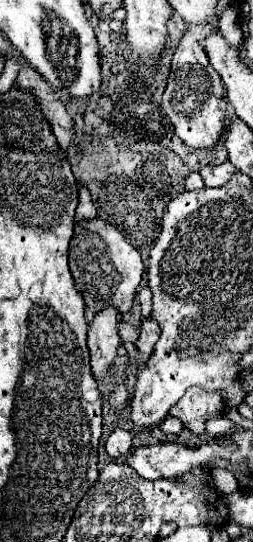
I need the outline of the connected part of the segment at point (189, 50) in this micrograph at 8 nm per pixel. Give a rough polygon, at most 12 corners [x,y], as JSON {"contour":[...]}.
{"contour":[[188,28],[162,98],[176,136],[212,148],[226,128],[222,80]]}

